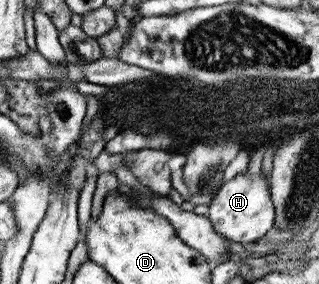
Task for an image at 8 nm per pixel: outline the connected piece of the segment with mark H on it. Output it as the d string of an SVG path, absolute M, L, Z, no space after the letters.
M249 169L223 183L212 196L207 214L214 231L243 246L265 237L274 226L276 216L275 205L271 201L271 191L268 191L268 188L270 180L267 180L262 172L251 172Z

